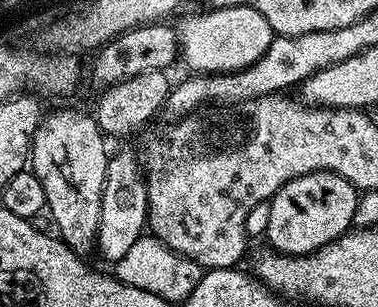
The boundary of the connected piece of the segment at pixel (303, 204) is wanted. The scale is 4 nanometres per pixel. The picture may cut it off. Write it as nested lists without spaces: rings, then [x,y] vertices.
[[[313,170],[288,180],[274,193],[266,214],[269,249],[279,254],[311,254],[354,226],[359,191],[344,176],[331,170]]]

